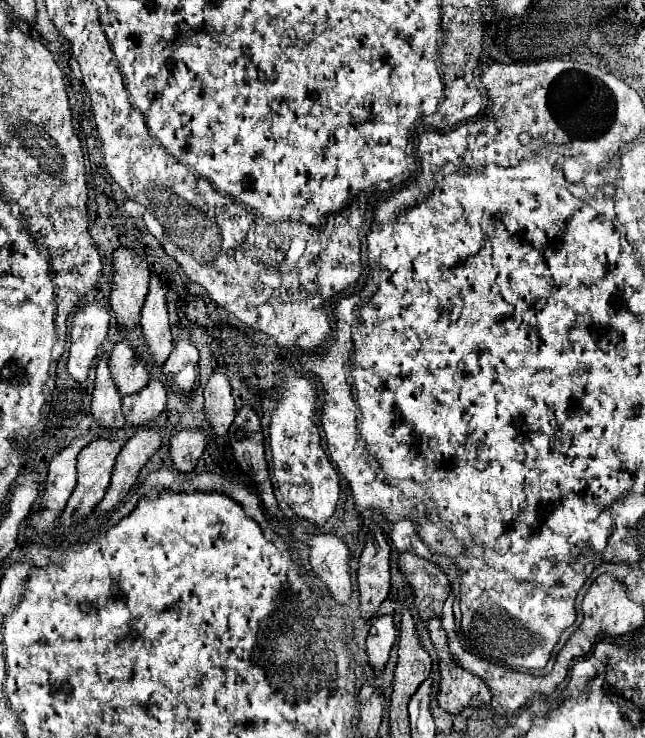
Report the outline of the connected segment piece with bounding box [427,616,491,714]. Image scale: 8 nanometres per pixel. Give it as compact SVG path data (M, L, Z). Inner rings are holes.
M433 616L431 620L427 620L427 628L439 656L439 706L451 714L457 714L467 706L487 706L491 702L491 690L487 688L485 680L461 668L453 660L447 646L447 634L441 626L441 618Z

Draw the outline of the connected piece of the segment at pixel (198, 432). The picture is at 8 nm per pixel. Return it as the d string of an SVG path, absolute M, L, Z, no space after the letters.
M189 428L189 430L181 430L175 436L171 436L169 448L171 448L173 466L181 472L193 470L197 460L207 448L207 442L209 440L203 428Z

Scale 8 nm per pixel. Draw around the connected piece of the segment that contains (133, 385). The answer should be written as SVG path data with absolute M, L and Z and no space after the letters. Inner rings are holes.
M119 342L111 350L111 376L115 378L121 396L135 394L149 382L145 360L139 358L127 342Z

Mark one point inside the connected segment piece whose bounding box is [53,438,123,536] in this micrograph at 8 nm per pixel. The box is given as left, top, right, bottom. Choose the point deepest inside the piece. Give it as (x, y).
(96, 461)

